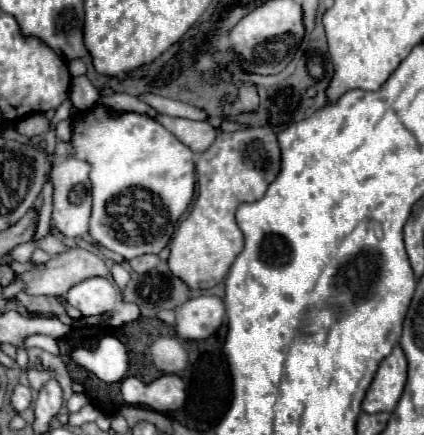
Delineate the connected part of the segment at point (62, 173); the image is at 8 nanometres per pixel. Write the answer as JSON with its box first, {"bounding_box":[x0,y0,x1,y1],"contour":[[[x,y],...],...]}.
{"bounding_box":[49,158,91,238],"contour":[[[65,158],[53,164],[53,170],[49,172],[49,178],[53,180],[55,194],[53,194],[53,226],[65,234],[67,238],[83,236],[89,230],[89,218],[91,218],[91,180],[89,180],[89,168],[87,162],[79,158]]]}

